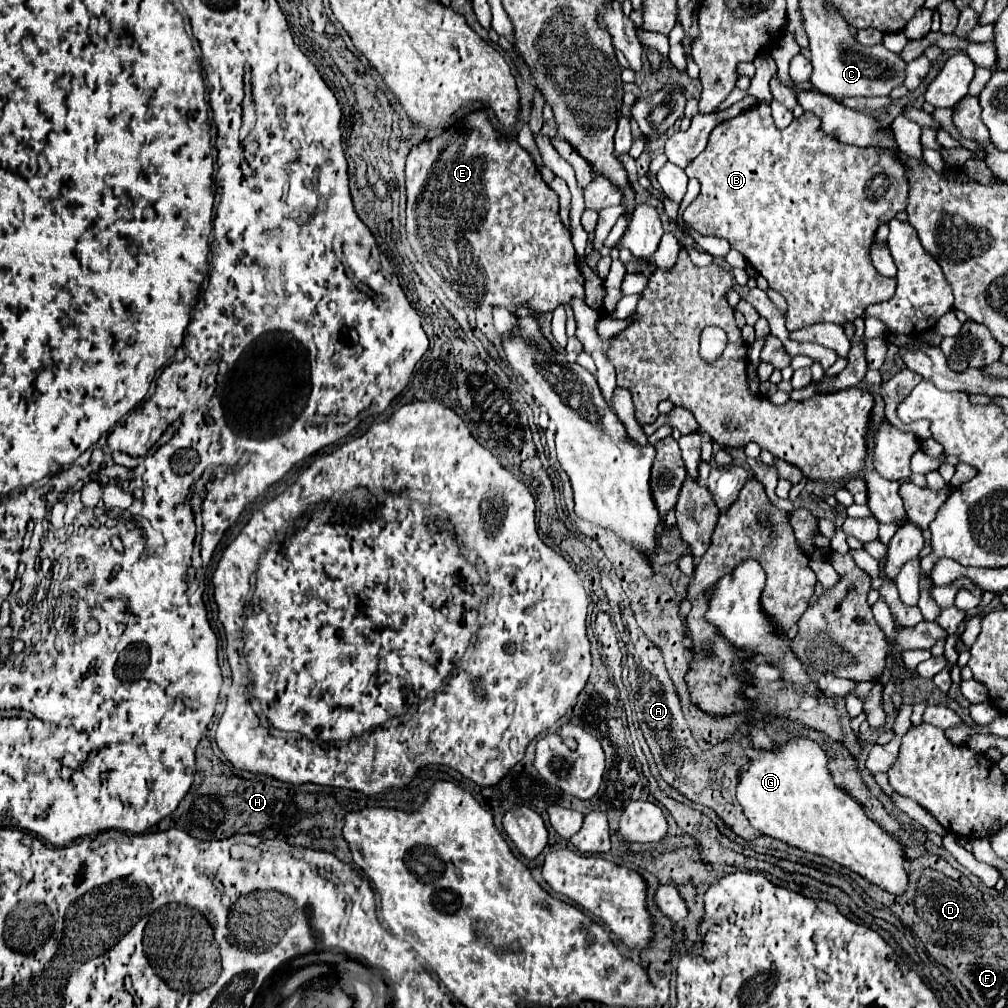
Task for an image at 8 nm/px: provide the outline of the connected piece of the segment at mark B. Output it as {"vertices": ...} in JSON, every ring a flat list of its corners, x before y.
{"vertices":[[756,103,754,107,746,109,744,113,740,113,734,119,724,121,722,125,718,125,710,139,706,149,684,169,686,175,696,177,700,181,700,193,698,197,682,211,682,217,686,217,686,221,700,233,700,235,708,235,708,237,720,237,726,239,730,243,732,249,740,251,746,261,768,281,768,285,772,289,776,289,788,303,788,311,786,311,786,329,788,331,796,331,802,327,810,327,816,323,836,323,836,325,846,325,852,323,854,319,862,317,864,319,864,311,866,307,880,303,880,301,888,301,894,295,896,289,896,279,894,277,882,277,876,267,870,261,870,245,872,245,872,237,876,233,876,229,880,227,880,223,888,223,890,219,896,217,896,213,906,209,906,197,908,197,908,181,906,181,906,173,902,163,894,157,894,153,890,151,882,151,882,149,858,149,854,145,846,145,842,141,836,141,836,137,830,137,826,133,822,133,820,127,820,119,814,113,804,113,800,119,794,119,786,129,778,129,772,121,770,115,770,107,766,103]]}

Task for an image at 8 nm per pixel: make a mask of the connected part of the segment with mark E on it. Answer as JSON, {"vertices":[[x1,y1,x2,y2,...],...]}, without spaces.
{"vertices":[[472,111,466,113,462,117,462,121,458,125,452,125,446,133,434,137,434,139,424,139,418,145,414,145,408,153,406,159,406,191,408,191,408,205,406,205,406,233,408,233,408,241,418,257,418,261,422,263,422,267,426,269,426,273,432,277,432,281,436,285,440,285,440,289,444,291,444,295,456,303,458,307,468,307,468,309,476,309,480,305,500,305,506,307,510,313,514,313,518,303,528,303,536,313,546,313,546,311,554,311,558,305,572,305,574,309,575,319,577,322,577,330,575,336,584,343,584,351,592,355,592,359,596,361,598,373,596,373,596,381,600,385,602,397,606,399,606,403,612,407,612,395,616,389,616,373,614,367,610,365,610,361,606,361,606,353,602,353,604,349,604,341,600,341,600,337,596,335,596,321,600,319,600,315,590,309,584,303,584,277,578,271,578,267,574,265,574,247,572,247,572,235,570,231,562,225,560,217,558,217,558,195,544,183,538,167,534,165,530,153,526,149,522,149,516,141,514,135,504,137,488,119,488,115,484,111]]}

